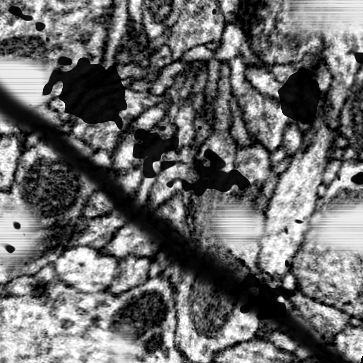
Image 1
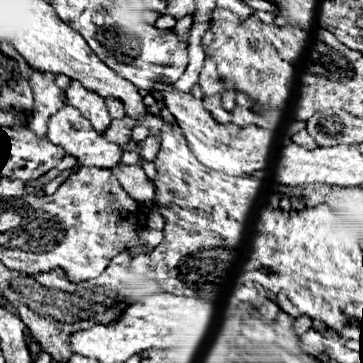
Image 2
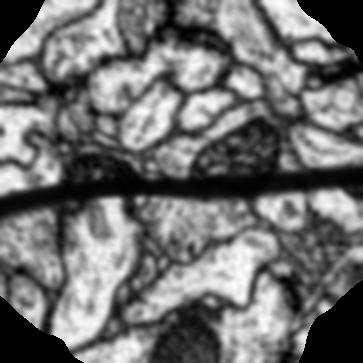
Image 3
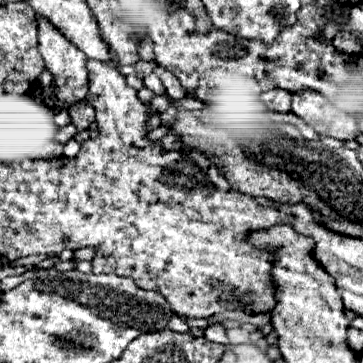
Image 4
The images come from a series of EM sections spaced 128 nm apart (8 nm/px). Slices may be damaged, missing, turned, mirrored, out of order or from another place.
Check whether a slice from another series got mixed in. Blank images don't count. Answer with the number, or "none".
3

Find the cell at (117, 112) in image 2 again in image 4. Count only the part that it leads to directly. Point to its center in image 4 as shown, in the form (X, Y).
(82, 114)

